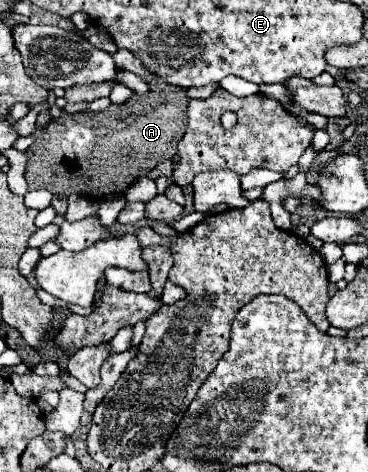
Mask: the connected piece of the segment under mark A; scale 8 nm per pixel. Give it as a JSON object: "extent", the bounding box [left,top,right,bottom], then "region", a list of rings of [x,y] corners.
{"extent":[24,78,186,200],"region":[[[156,78],[150,80],[150,88],[150,94],[134,94],[126,104],[110,104],[104,112],[62,114],[46,130],[34,130],[32,154],[24,174],[28,190],[46,188],[52,194],[80,194],[102,200],[108,194],[122,194],[142,174],[174,158],[176,144],[186,128],[186,90]]]}

